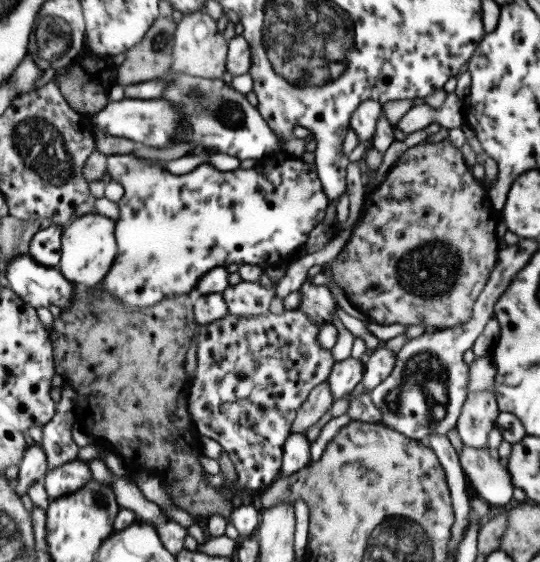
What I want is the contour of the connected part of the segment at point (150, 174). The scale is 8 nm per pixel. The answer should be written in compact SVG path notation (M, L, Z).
M112 154L107 157L107 173L122 184L124 196L117 203L120 216L115 222L118 255L101 282L103 291L117 297L128 311L189 294L197 289L199 279L216 267L238 264L265 268L272 262L289 263L306 244L312 229L325 219L330 205L315 164L294 157L270 169L268 161L256 169L240 167L234 171L220 171L206 162L188 173L176 175L164 169L158 160Z

